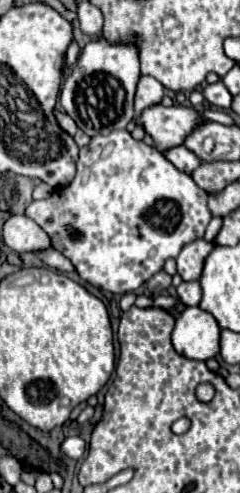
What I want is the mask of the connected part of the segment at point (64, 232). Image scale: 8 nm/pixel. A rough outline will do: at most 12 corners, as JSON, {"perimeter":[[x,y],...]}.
{"perimeter":[[127,130],[25,214],[135,292],[203,238],[207,192]]}

